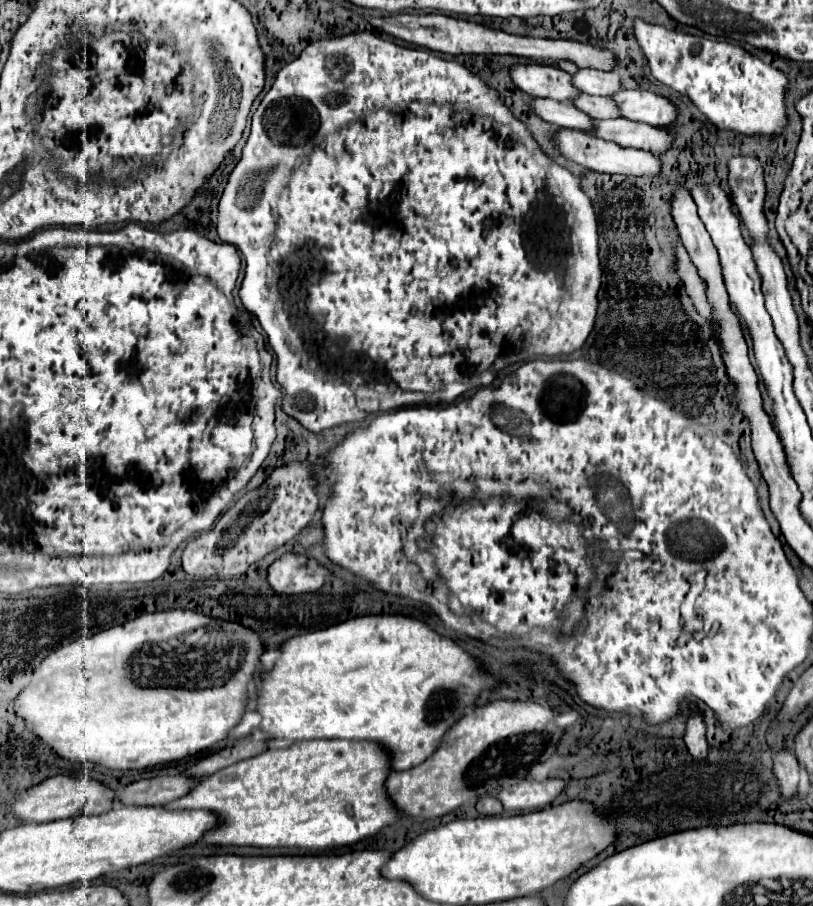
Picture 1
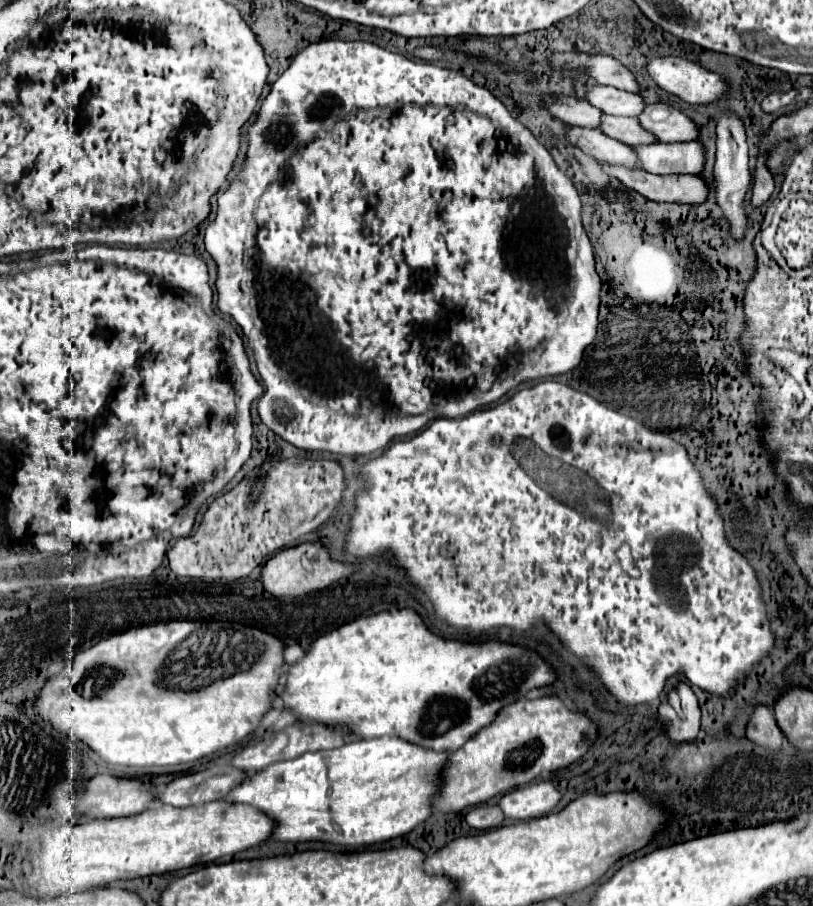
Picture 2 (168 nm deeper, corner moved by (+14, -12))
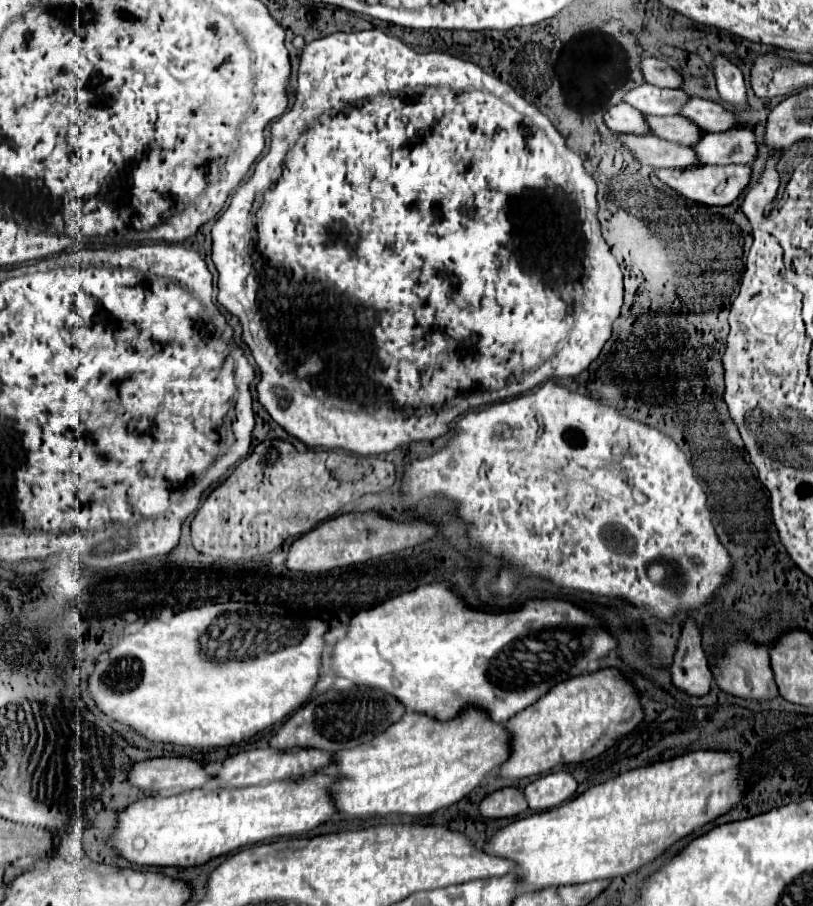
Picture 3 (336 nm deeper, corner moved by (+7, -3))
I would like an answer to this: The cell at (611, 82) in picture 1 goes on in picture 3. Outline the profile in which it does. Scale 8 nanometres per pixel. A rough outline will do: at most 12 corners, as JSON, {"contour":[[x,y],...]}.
{"contour":[[649,83],[635,87],[625,101],[645,115],[679,115],[683,89]]}

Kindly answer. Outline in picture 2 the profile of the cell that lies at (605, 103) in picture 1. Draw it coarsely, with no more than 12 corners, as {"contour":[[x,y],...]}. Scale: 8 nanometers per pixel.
{"contour":[[602,116],[600,130],[624,144],[652,144],[656,138],[638,120]]}

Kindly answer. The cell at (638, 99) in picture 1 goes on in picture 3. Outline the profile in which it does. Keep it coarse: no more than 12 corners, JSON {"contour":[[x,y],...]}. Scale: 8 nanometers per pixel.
{"contour":[[693,97],[681,115],[703,131],[741,127],[733,111],[715,101]]}

